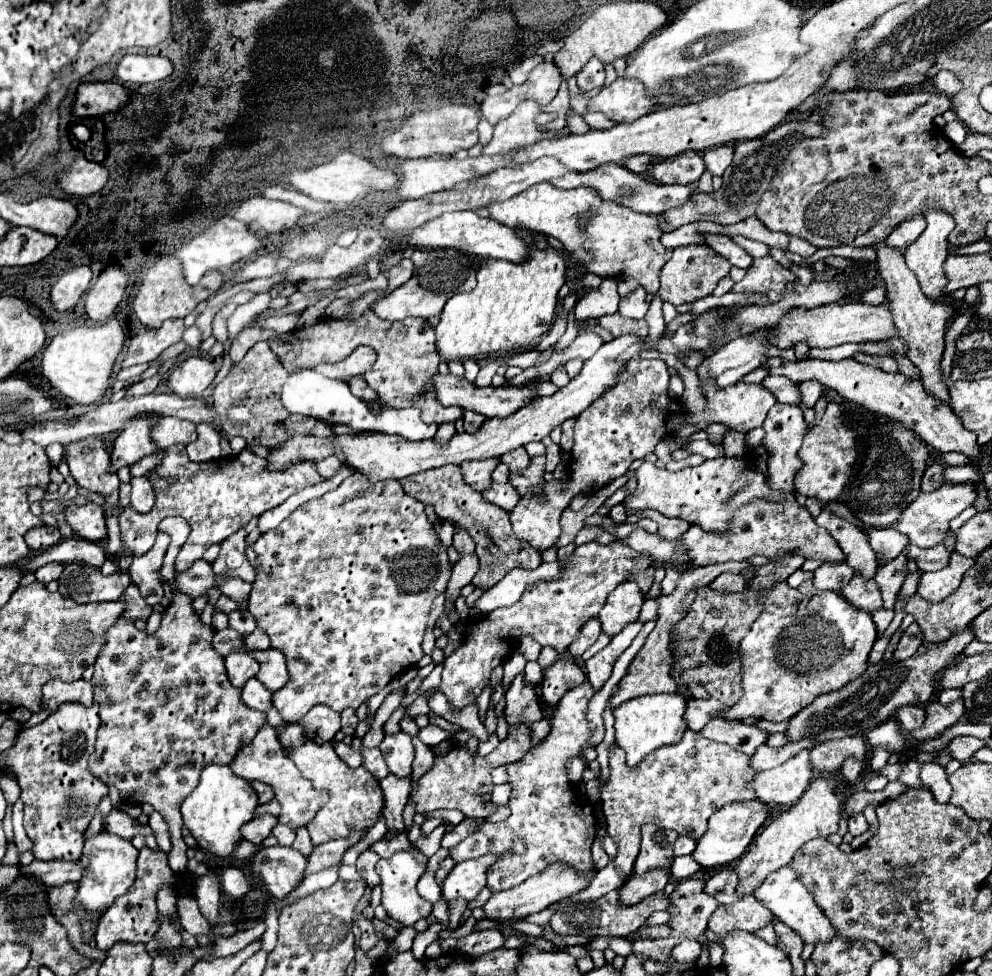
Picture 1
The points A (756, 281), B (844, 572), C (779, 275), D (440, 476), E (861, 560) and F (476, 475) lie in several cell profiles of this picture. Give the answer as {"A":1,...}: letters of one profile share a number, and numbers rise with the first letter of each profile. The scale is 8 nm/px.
{"A":1,"B":2,"C":1,"D":3,"E":4,"F":5}

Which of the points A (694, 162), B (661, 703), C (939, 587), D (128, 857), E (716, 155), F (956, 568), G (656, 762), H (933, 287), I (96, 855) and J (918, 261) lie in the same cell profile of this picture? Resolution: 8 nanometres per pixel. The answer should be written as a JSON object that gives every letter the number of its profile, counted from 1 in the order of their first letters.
{"A":1,"B":2,"C":3,"D":4,"E":5,"F":3,"G":6,"H":7,"I":4,"J":7}

